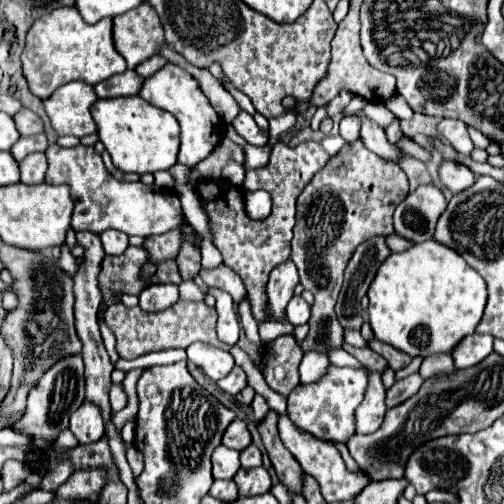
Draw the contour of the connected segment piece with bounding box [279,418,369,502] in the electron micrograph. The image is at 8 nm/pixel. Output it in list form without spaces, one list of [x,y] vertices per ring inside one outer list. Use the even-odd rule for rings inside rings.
[[[281,418],[279,420],[279,436],[281,436],[285,448],[301,464],[301,468],[319,482],[325,502],[351,500],[353,496],[357,496],[357,490],[361,490],[369,482],[367,474],[361,468],[357,468],[357,472],[349,472],[347,470],[347,464],[345,464],[341,452],[333,444],[325,444],[323,440],[313,440],[313,436],[303,434],[297,426],[293,426],[293,422],[289,422],[289,418]]]

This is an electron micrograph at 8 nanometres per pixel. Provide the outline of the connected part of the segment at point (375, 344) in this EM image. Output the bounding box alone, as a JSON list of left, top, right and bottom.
[369,340,411,370]

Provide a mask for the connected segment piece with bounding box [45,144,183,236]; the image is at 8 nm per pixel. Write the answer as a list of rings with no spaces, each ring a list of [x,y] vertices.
[[[51,144],[47,150],[49,170],[45,176],[47,184],[67,184],[71,188],[71,200],[75,204],[71,226],[75,232],[103,232],[103,230],[119,230],[127,236],[153,236],[165,234],[181,224],[183,212],[179,196],[173,190],[163,190],[159,186],[145,186],[143,182],[119,182],[115,180],[103,166],[101,156],[93,150],[93,146],[75,146],[61,148]]]

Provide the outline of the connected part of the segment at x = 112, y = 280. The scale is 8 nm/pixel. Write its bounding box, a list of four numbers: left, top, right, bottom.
[99,246,147,308]

